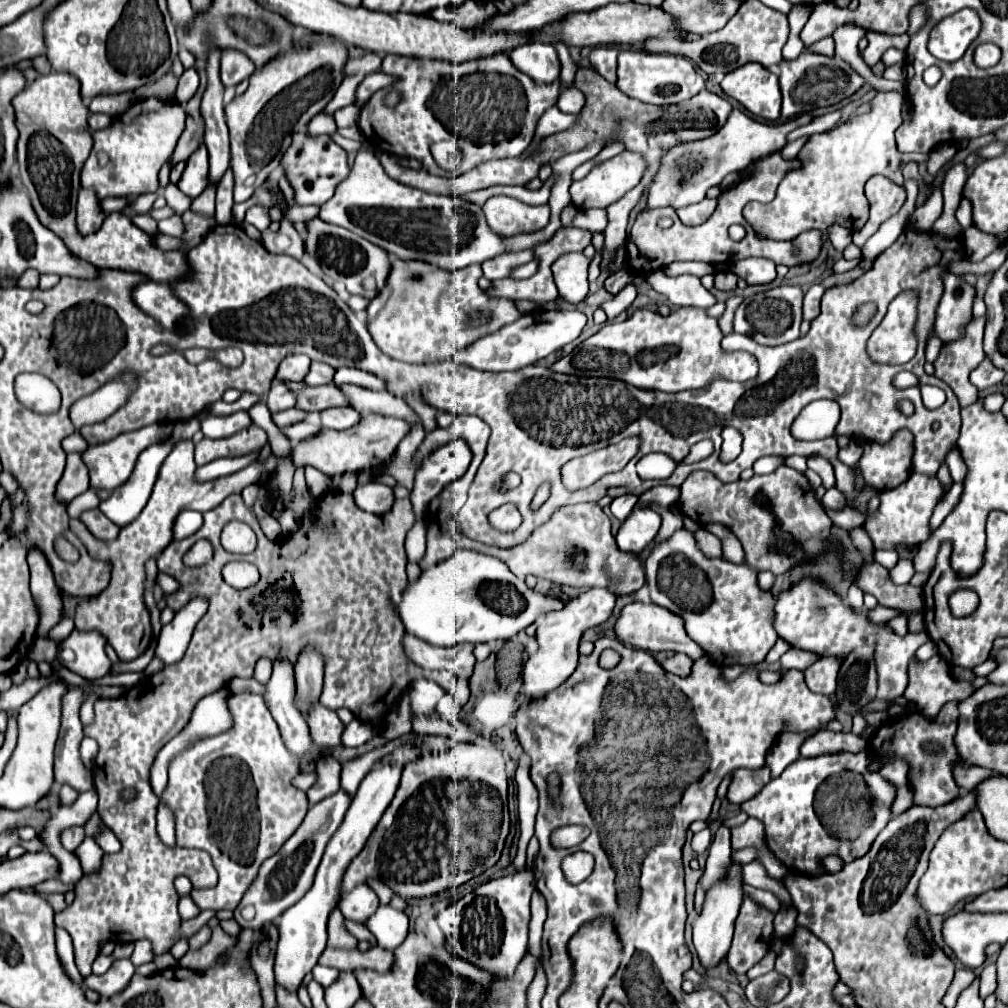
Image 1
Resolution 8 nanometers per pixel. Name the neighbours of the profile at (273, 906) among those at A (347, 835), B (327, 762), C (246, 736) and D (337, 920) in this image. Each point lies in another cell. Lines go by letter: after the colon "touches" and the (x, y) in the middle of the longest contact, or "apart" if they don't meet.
A: touches (320, 862)
B: touches (325, 798)
C: touches (268, 857)
D: apart

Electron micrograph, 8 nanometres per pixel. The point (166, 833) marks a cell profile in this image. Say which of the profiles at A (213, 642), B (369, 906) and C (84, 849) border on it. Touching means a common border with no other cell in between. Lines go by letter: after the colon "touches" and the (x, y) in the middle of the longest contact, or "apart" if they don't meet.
A: touches (157, 832)
B: apart
C: apart

